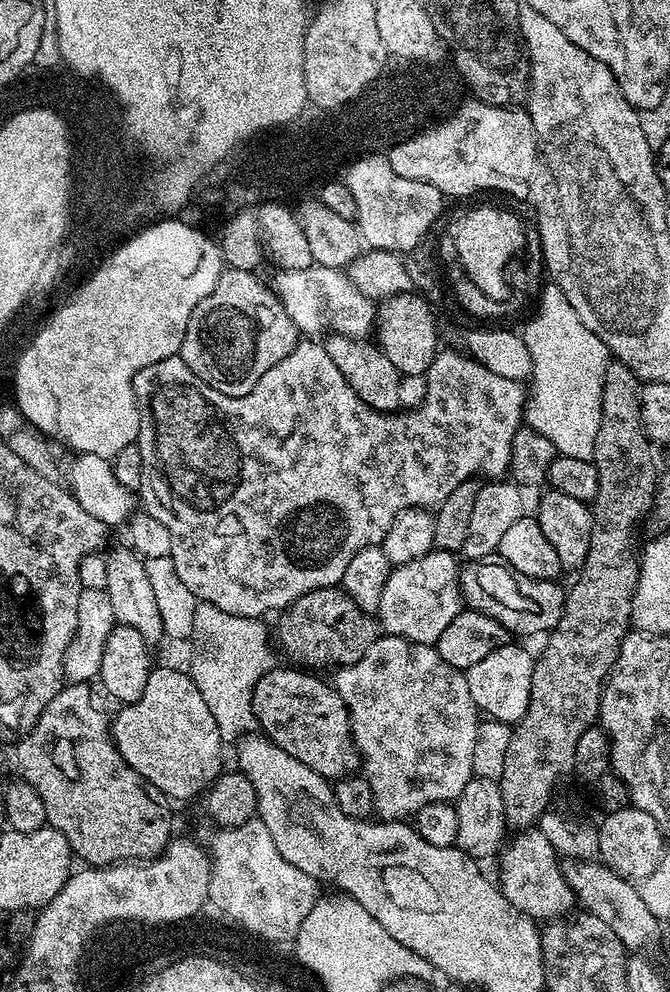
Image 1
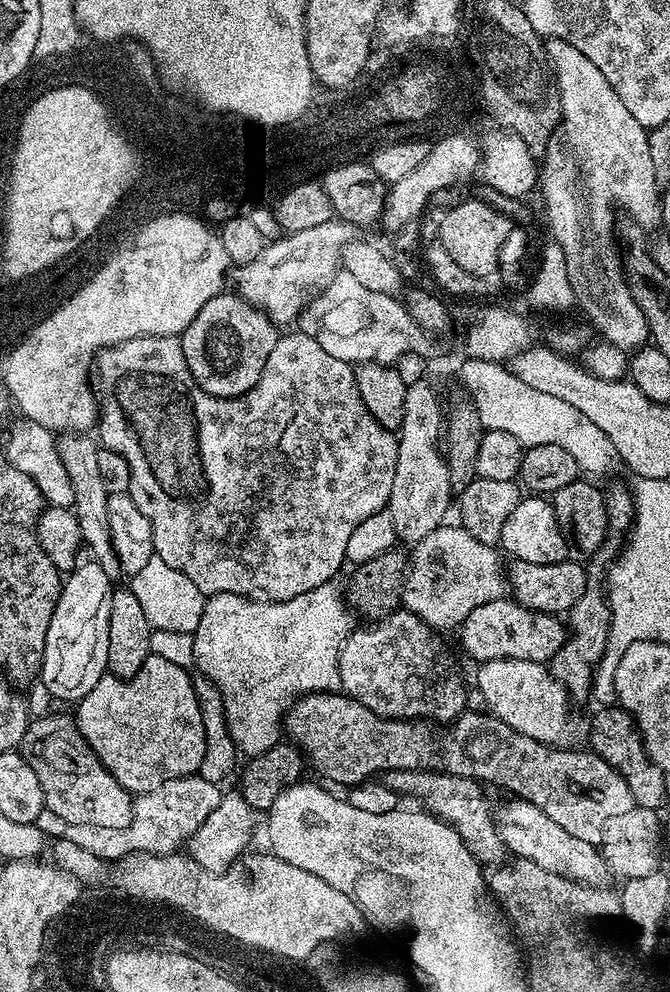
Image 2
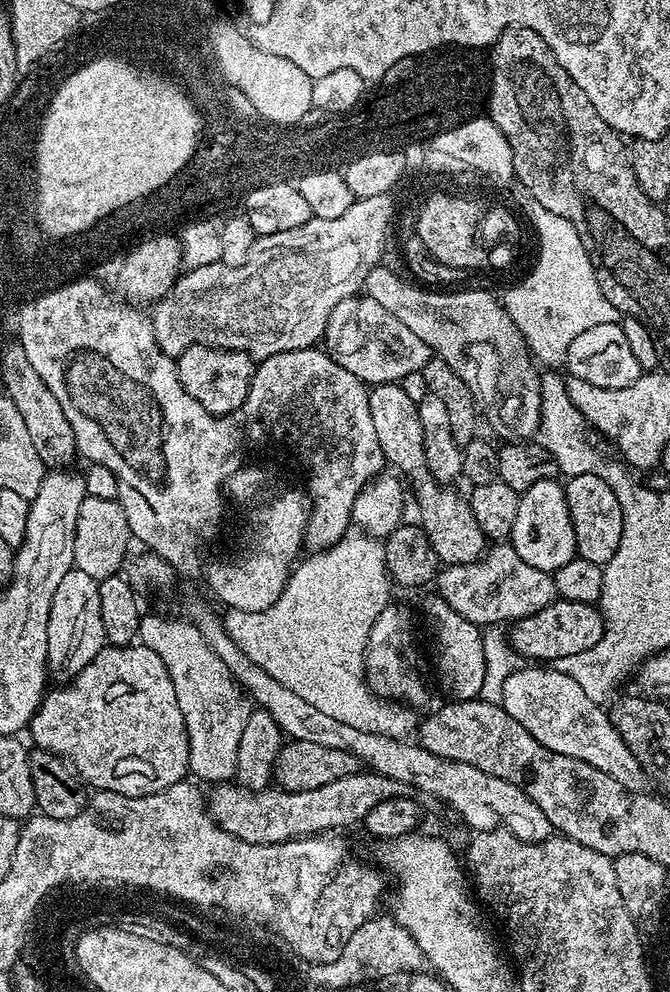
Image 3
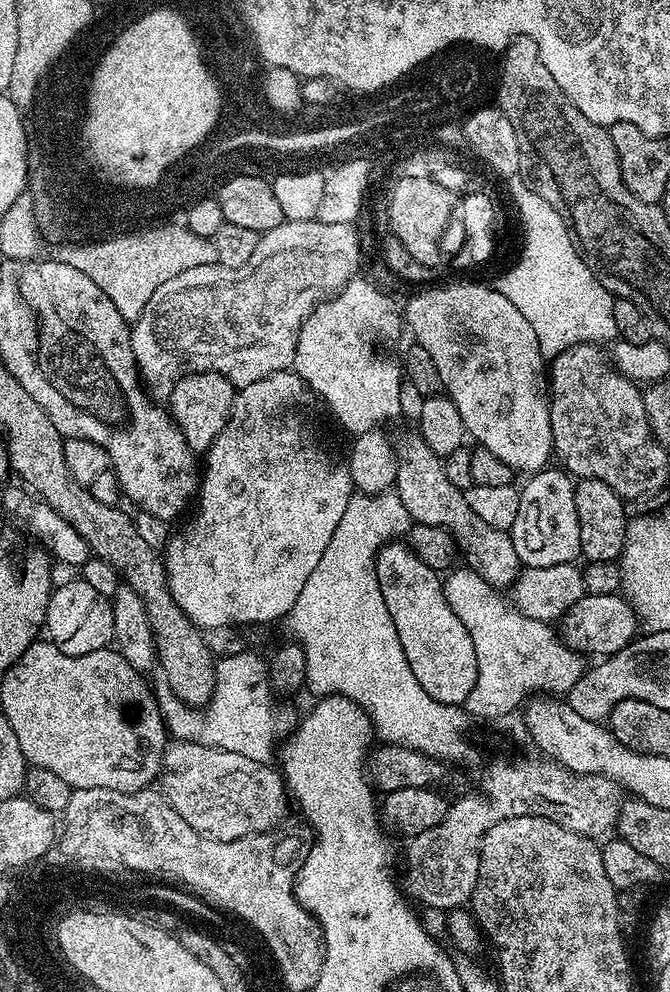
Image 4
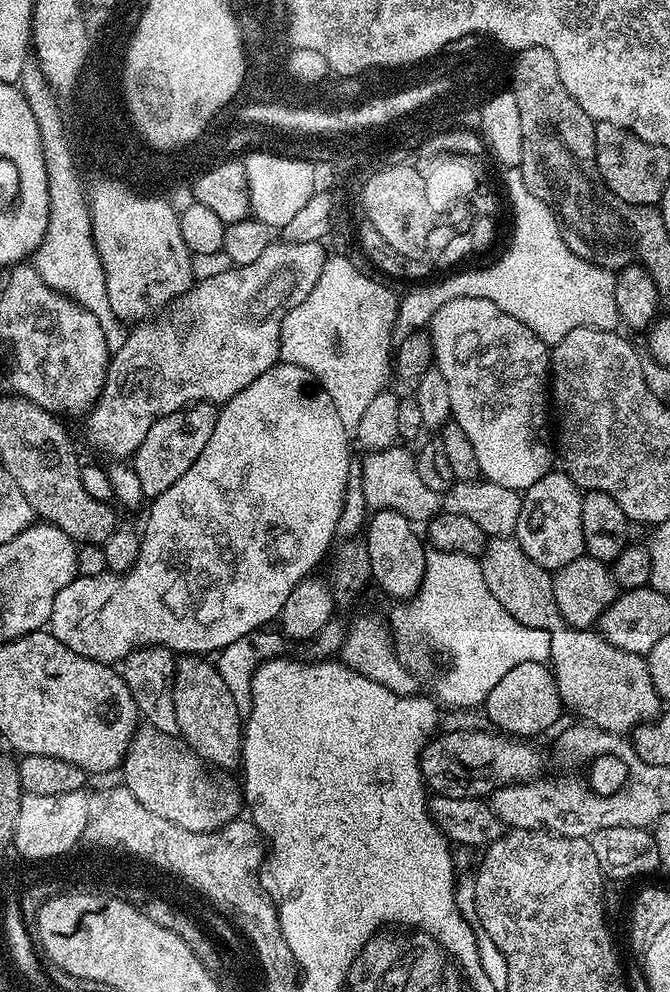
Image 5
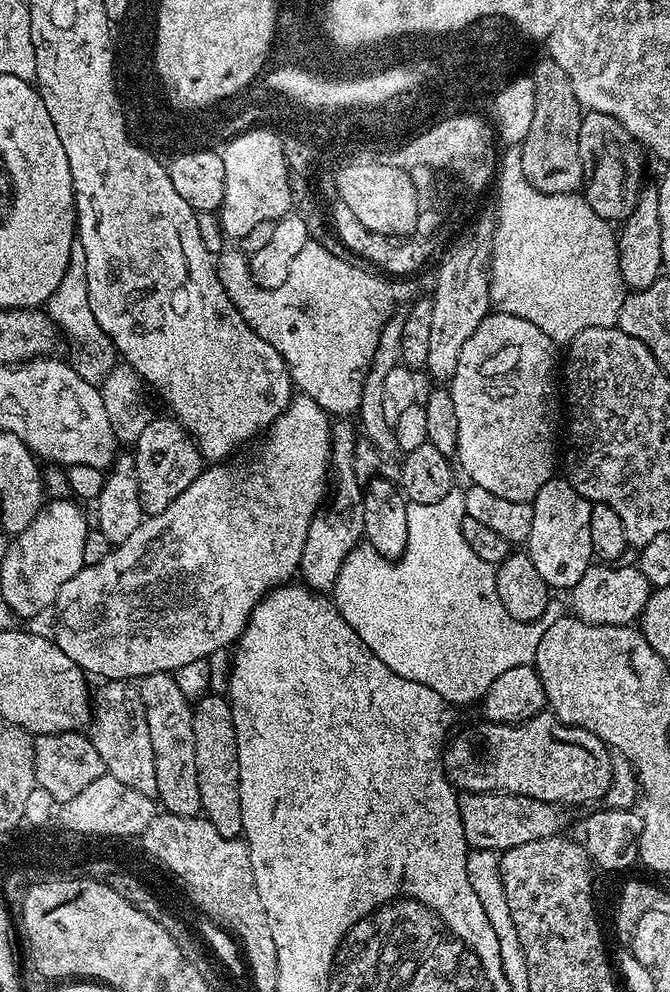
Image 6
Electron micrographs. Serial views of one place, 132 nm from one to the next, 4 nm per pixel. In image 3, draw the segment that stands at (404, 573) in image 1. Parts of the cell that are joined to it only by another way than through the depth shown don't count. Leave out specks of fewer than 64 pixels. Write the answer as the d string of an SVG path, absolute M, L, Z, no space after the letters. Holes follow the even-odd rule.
M496 542L485 551L481 559L465 564L449 564L437 571L434 588L450 606L450 610L458 610L462 618L481 626L504 626L509 622L515 622L542 610L557 599L556 587L551 575L518 558L518 554L512 549L511 543Z

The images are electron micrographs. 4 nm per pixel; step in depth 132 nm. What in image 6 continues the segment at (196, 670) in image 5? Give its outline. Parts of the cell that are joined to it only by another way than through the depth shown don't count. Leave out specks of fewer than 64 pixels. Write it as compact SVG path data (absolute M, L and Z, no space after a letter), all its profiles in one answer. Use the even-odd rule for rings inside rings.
M220 694L204 696L192 709L194 726L194 766L198 766L198 789L201 794L203 819L209 820L218 834L239 837L243 833L238 742L234 734L232 708Z

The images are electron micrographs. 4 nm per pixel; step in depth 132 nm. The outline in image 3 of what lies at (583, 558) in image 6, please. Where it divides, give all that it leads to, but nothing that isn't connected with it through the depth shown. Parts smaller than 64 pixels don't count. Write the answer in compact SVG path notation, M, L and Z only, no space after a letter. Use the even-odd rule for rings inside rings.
M559 479L534 482L530 490L520 493L518 515L514 518L510 543L522 562L549 574L566 566L566 562L577 559L574 526L566 506L564 484Z

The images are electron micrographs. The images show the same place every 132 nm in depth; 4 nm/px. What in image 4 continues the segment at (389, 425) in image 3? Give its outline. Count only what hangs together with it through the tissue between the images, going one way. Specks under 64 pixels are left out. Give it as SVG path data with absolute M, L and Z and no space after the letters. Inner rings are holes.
M412 430L405 436L396 436L394 440L396 450L396 482L394 491L398 498L402 498L402 506L410 510L413 521L426 526L445 528L454 538L459 555L463 563L478 578L482 578L494 590L511 589L516 583L516 577L522 571L518 558L518 550L514 550L514 542L509 533L494 530L484 519L478 518L474 510L466 502L464 492L450 478L446 478L444 461L420 437L419 431Z

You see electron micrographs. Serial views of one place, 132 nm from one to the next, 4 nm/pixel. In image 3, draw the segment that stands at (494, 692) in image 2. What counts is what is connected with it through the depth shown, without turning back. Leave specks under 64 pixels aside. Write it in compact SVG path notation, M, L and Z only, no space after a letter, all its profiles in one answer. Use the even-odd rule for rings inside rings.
M521 666L517 668L502 686L500 704L519 722L525 730L530 730L546 750L554 750L558 754L570 754L570 758L582 758L582 762L590 762L594 770L602 770L614 782L622 782L622 786L631 792L642 792L646 788L646 777L642 766L630 748L614 730L607 711L596 704L574 682L574 678L566 678L555 666Z

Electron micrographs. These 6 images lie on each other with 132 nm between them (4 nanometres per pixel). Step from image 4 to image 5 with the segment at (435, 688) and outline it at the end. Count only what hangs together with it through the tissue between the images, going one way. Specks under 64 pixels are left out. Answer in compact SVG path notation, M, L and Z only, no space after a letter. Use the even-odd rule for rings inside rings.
M380 508L371 513L372 517L368 520L368 533L362 537L362 543L368 550L368 567L371 579L376 580L376 584L388 596L393 596L393 601L407 602L415 596L417 590L422 586L422 578L426 570L426 551L425 541L415 532L413 521L407 520L400 512L395 512L392 508Z

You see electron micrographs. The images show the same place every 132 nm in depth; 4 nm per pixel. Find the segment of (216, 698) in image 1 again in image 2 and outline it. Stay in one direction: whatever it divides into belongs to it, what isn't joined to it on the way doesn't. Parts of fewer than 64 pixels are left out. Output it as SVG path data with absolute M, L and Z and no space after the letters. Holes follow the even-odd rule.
M329 582L318 586L314 590L306 590L306 594L298 594L296 598L289 600L261 600L250 596L239 596L238 594L214 594L207 597L204 601L204 609L199 619L196 631L192 633L193 640L193 658L195 660L194 668L200 671L199 675L205 680L209 680L221 693L221 700L224 703L225 724L228 727L230 738L233 739L233 746L236 747L237 753L251 758L258 754L266 754L275 744L281 743L282 740L282 721L285 712L293 700L307 696L309 692L339 692L340 671L338 670L338 654L340 647L344 644L344 639L349 632L353 631L354 616L346 607L345 597L342 595L342 588L339 583Z

